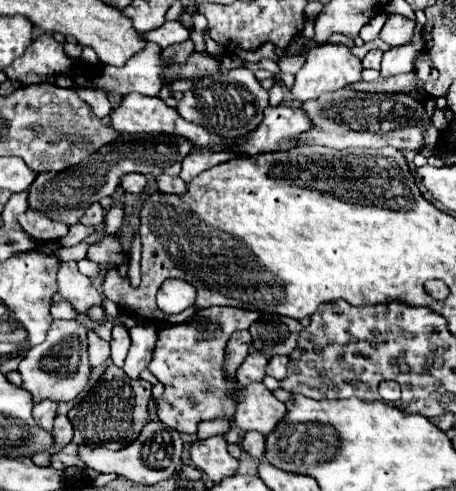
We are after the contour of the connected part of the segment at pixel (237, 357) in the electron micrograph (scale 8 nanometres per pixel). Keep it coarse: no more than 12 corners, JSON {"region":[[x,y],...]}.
{"region":[[249,330],[231,336],[225,356],[225,374],[235,372],[251,350]]}

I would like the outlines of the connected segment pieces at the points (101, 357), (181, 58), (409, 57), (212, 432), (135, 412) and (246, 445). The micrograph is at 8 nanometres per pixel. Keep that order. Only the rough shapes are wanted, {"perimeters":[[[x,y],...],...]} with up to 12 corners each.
{"perimeters":[[[89,332],[91,366],[109,360],[109,342]],[[193,40],[167,46],[163,58],[185,64],[195,46]],[[421,32],[405,46],[383,54],[381,76],[413,70],[415,58],[425,50]],[[215,418],[198,424],[197,438],[225,434],[229,418]],[[107,366],[69,410],[75,436],[51,466],[79,466],[75,446],[121,450],[149,422],[151,384]],[[245,432],[241,448],[263,458],[265,436],[259,432]]]}

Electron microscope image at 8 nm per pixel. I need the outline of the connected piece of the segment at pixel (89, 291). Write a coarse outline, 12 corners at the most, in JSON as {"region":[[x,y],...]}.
{"region":[[63,262],[57,274],[59,294],[77,312],[103,298],[93,282]]}

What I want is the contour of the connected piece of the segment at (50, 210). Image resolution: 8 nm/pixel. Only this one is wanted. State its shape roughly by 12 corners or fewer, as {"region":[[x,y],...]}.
{"region":[[119,134],[39,174],[29,208],[73,226],[129,172],[179,176],[193,142]]}

